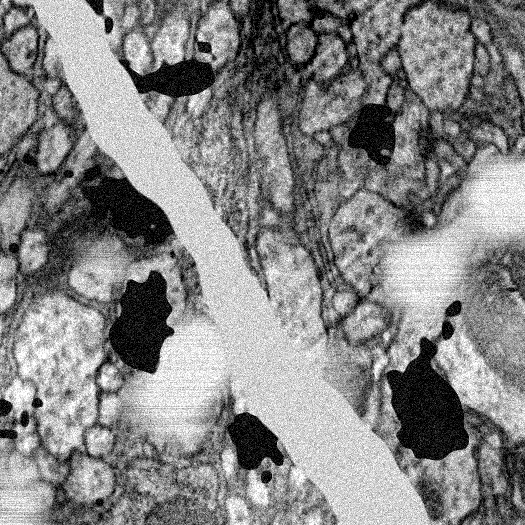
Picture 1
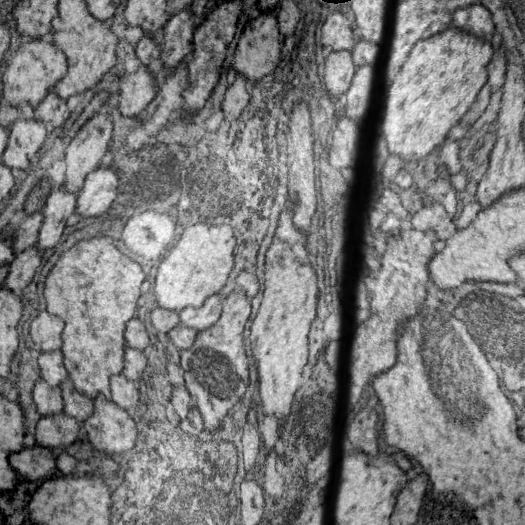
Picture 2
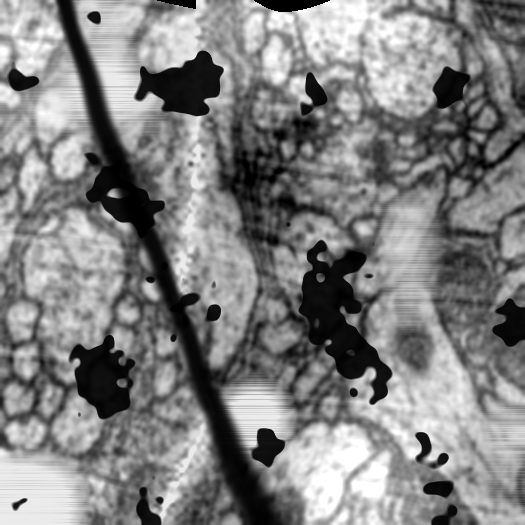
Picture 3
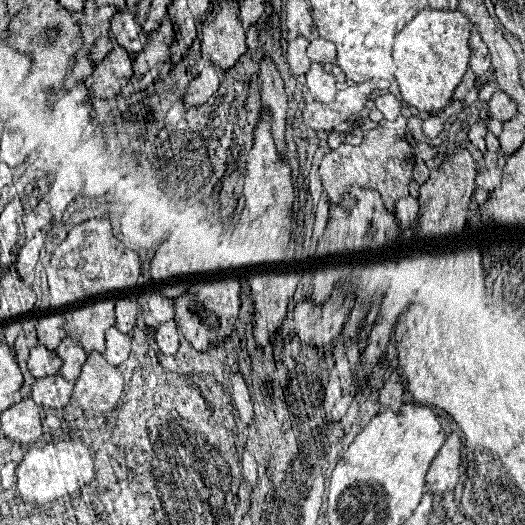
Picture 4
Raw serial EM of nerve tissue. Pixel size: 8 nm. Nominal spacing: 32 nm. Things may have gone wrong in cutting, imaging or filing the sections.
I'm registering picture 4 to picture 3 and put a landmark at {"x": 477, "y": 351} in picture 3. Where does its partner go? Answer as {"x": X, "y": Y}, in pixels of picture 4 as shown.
{"x": 510, "y": 299}

